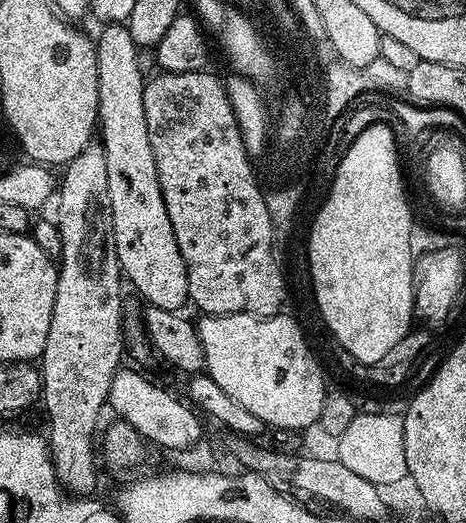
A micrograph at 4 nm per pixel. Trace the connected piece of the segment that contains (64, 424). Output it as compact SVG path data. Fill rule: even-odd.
M94 140L79 152L64 167L63 173L59 178L59 193L56 195L57 215L55 221L58 226L59 234L62 236L62 256L59 261L57 271L57 291L55 292L55 304L51 312L51 324L47 332L47 344L43 348L39 359L39 369L41 372L41 393L43 395L43 406L49 413L49 434L47 433L47 445L53 459L53 467L57 473L57 481L61 483L63 490L74 497L90 497L96 493L97 486L97 466L93 463L93 448L95 452L95 442L93 446L93 433L97 430L97 421L101 418L101 409L106 409L109 400L109 389L113 383L113 378L117 375L121 362L121 350L123 354L123 313L121 314L121 286L123 287L123 275L121 266L117 263L117 253L113 243L113 225L111 224L111 208L109 207L109 197L107 196L107 156L103 152L100 141Z

